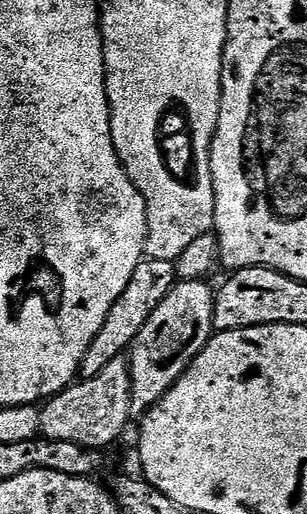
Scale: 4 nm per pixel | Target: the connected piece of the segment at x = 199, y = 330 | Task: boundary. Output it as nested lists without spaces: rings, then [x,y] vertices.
[[[194,280],[191,282],[177,282],[170,290],[170,294],[166,294],[166,298],[162,298],[162,302],[158,302],[158,310],[154,310],[154,314],[150,314],[150,318],[146,322],[146,326],[142,326],[142,330],[138,334],[138,338],[132,343],[130,349],[130,363],[132,366],[132,410],[133,413],[143,414],[149,408],[153,408],[160,403],[160,399],[167,394],[168,391],[178,382],[178,378],[182,378],[182,374],[194,362],[194,358],[198,358],[198,354],[206,345],[208,345],[210,336],[209,333],[213,331],[212,326],[212,302],[214,299],[213,285],[208,285],[204,280]]]

